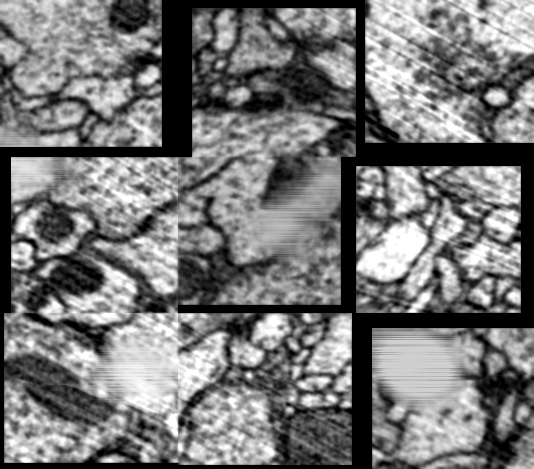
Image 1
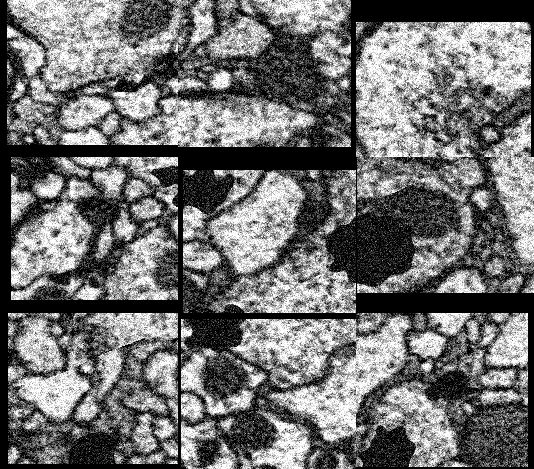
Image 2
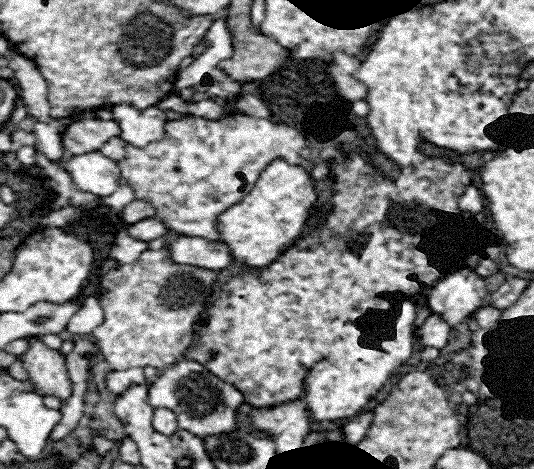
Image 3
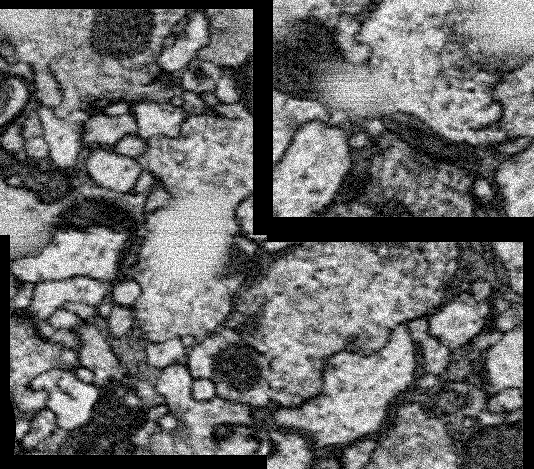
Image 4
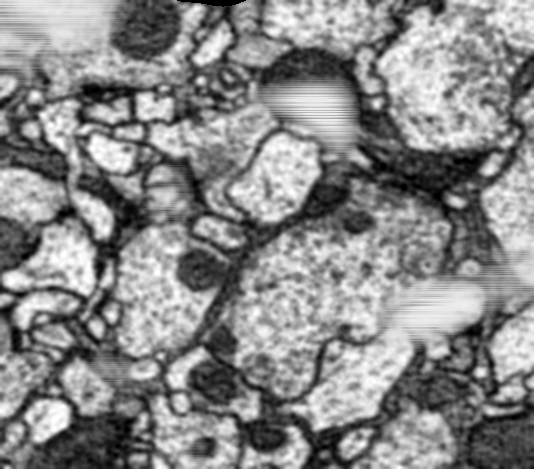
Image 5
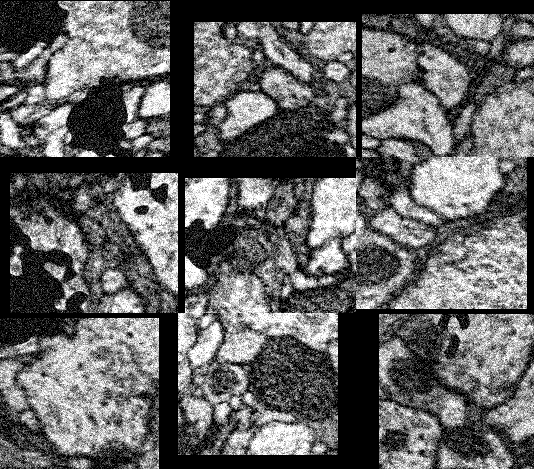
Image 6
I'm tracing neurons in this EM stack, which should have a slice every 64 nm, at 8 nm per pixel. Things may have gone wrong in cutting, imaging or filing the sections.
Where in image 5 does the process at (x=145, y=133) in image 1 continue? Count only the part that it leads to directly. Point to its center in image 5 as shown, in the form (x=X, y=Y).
(x=213, y=144)

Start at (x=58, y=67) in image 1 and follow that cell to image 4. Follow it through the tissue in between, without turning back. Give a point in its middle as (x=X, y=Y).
(x=74, y=33)

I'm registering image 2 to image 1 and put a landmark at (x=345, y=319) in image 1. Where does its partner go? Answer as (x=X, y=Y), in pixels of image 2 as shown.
(x=532, y=285)

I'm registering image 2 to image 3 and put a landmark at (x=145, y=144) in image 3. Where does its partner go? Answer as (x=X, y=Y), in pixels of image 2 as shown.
(x=145, y=122)

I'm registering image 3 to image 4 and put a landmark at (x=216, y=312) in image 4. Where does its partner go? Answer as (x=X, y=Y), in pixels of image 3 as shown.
(x=179, y=340)

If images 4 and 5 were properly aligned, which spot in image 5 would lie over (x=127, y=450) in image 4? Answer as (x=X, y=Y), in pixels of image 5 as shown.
(x=98, y=464)

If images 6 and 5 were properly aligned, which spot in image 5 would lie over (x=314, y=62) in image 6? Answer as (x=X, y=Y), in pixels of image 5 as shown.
(x=124, y=361)

